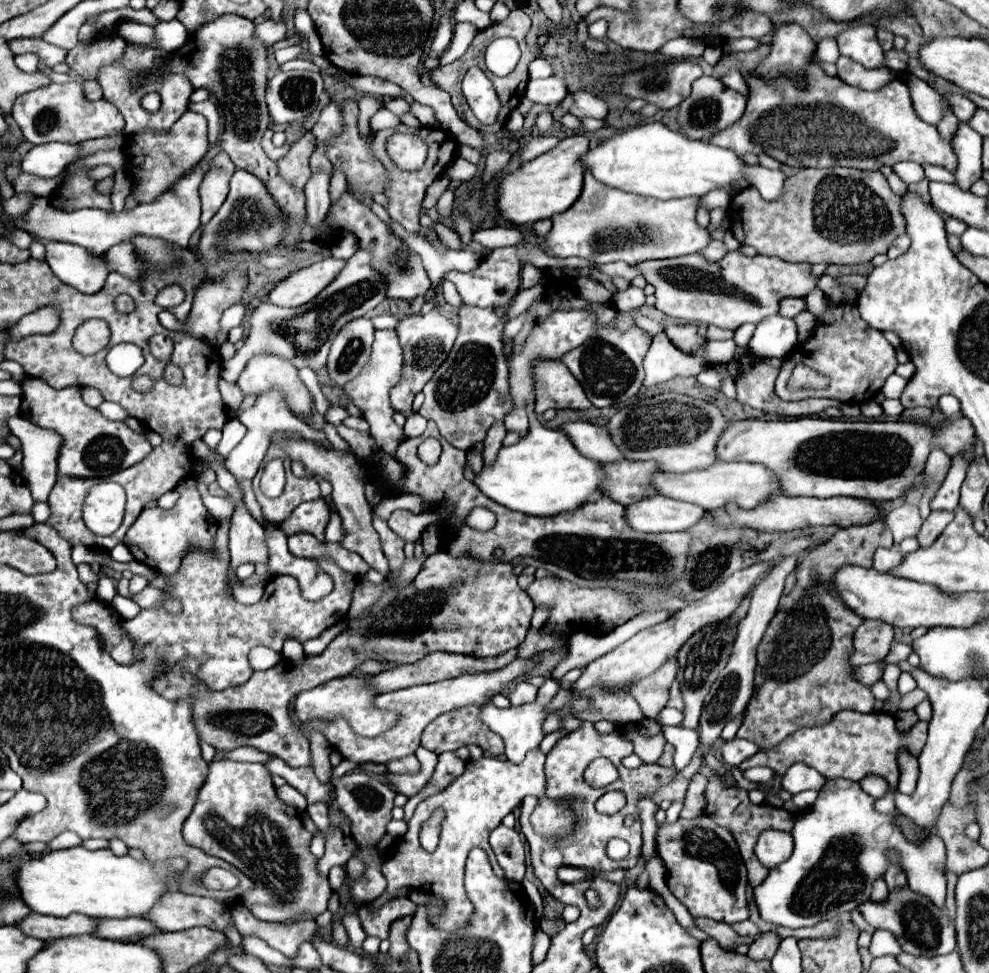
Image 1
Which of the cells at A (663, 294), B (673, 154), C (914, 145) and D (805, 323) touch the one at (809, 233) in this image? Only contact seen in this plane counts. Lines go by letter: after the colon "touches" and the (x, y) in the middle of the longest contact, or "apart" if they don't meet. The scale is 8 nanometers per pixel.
A: touches (783, 260)
B: touches (763, 197)
C: touches (840, 166)
D: apart

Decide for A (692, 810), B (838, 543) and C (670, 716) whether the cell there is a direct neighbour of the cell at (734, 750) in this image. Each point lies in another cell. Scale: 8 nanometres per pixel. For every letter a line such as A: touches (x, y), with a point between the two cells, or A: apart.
A: apart
B: touches (748, 740)
C: apart

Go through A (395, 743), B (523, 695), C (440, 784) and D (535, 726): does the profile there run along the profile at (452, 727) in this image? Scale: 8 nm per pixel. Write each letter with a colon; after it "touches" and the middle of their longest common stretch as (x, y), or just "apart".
A: touches (442, 714)
B: apart
C: touches (446, 751)
D: touches (492, 730)

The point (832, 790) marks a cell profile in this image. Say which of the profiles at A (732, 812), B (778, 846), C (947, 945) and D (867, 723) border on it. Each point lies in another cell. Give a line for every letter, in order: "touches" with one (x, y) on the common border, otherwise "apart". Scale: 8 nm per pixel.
A: touches (763, 880)
B: touches (791, 853)
C: touches (925, 896)
D: touches (843, 778)

